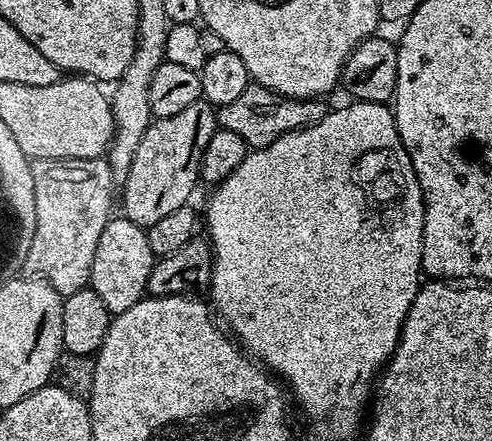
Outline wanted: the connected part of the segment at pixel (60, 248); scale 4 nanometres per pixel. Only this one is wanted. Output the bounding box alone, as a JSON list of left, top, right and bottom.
[23,157,113,296]

